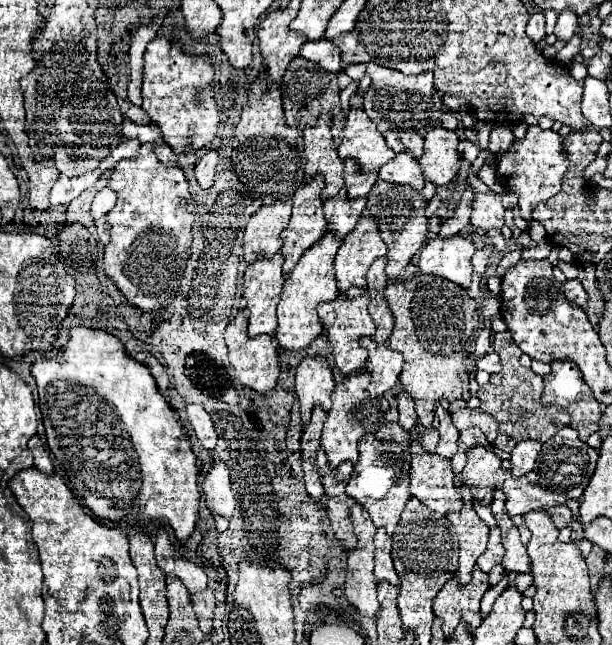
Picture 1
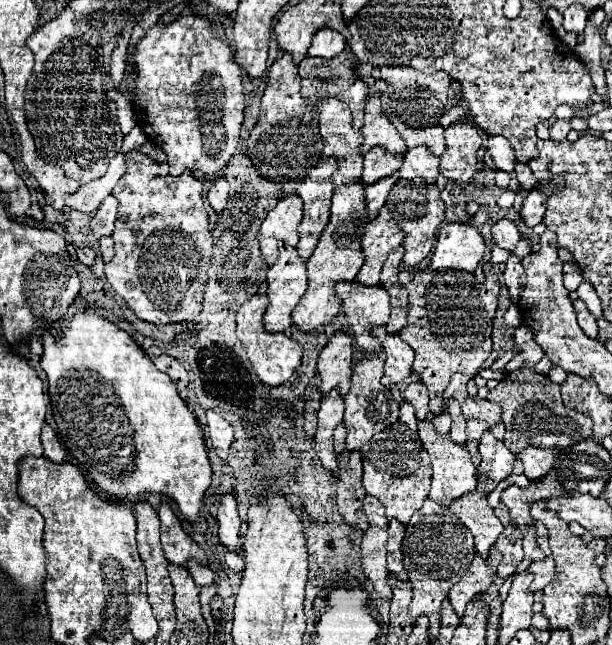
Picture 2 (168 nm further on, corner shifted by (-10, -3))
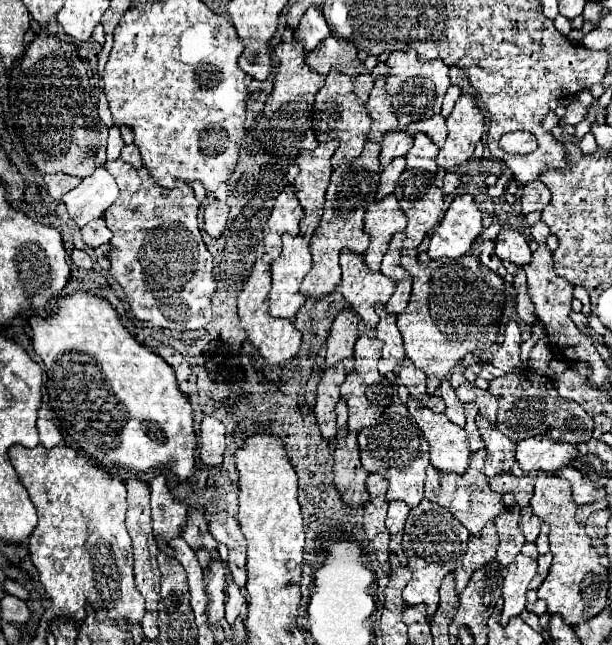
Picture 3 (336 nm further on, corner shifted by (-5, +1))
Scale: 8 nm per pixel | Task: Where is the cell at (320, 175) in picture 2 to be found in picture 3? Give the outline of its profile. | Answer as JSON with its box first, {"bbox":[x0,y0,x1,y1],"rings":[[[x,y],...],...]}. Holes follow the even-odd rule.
{"bbox":[295,141,339,237],"rings":[[[337,141],[319,143],[315,151],[301,151],[297,159],[299,175],[295,179],[295,195],[305,211],[299,229],[301,237],[311,237],[319,225],[323,203],[325,203],[325,191],[331,177],[329,159],[337,147],[339,147]]]}

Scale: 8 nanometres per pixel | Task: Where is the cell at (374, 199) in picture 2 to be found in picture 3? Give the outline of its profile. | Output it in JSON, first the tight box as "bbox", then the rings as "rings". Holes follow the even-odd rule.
{"bbox":[375,157,405,201],"rings":[[[397,157],[393,159],[381,173],[381,181],[379,181],[379,191],[377,191],[377,197],[375,201],[381,201],[385,195],[393,193],[395,185],[397,185],[397,179],[399,175],[405,171],[405,157]]]}

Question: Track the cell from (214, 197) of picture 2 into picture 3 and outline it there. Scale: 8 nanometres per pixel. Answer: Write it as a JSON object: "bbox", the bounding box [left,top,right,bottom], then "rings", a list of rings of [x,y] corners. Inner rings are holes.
{"bbox":[203,200,229,237],"rings":[[[214,200],[205,207],[205,219],[203,219],[203,229],[211,237],[219,237],[223,234],[227,225],[229,207],[225,202]]]}

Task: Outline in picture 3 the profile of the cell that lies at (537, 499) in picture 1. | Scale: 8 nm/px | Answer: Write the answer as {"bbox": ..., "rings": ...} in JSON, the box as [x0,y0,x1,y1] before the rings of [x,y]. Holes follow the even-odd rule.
{"bbox":[477,415,515,479],"rings":[[[477,415],[477,429],[487,449],[487,457],[485,457],[487,479],[511,471],[511,465],[515,463],[515,445],[505,435],[501,435],[495,429],[495,425],[491,425],[483,415]]]}

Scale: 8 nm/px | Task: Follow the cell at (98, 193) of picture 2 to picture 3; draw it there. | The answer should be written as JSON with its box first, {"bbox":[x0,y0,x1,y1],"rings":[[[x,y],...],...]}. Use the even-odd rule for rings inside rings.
{"bbox":[61,167,117,227],"rings":[[[97,167],[97,171],[81,181],[75,189],[65,193],[61,201],[67,205],[71,219],[79,227],[85,227],[91,219],[105,213],[105,209],[117,199],[115,179],[105,167]]]}

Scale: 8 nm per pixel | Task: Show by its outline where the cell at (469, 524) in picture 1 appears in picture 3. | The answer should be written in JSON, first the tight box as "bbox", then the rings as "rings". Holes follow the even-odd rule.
{"bbox":[425,451,503,535],"rings":[[[477,451],[471,455],[471,467],[465,471],[465,475],[455,475],[455,473],[441,473],[435,467],[427,467],[427,479],[425,479],[425,497],[437,505],[443,505],[453,513],[455,519],[459,519],[471,535],[479,535],[481,529],[497,519],[497,515],[503,511],[503,501],[499,493],[493,493],[489,489],[487,477],[483,473],[483,451]]]}

